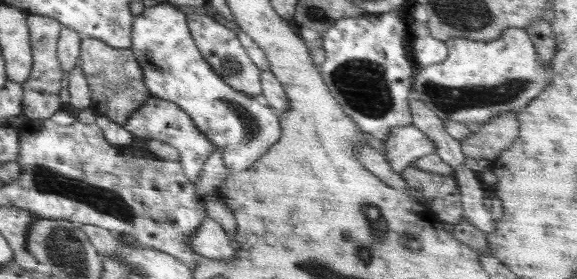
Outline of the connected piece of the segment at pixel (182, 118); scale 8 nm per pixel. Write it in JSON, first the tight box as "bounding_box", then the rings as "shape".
{"bounding_box":[125,96,213,182],"shape":[[[151,96],[142,106],[129,118],[125,124],[125,129],[132,133],[136,138],[143,140],[156,139],[157,141],[169,143],[180,154],[180,167],[184,171],[185,177],[190,182],[198,182],[200,170],[208,156],[213,152],[212,143],[196,129],[192,119],[173,102],[162,100],[156,96]]]}

